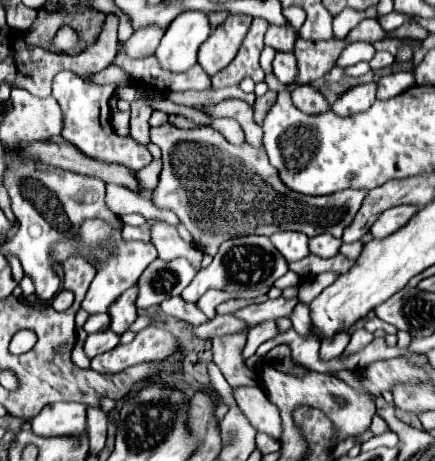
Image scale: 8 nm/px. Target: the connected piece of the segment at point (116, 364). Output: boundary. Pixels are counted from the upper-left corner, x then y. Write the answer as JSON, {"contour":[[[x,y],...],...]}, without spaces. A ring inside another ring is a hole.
{"contour":[[[147,327],[139,331],[129,345],[117,345],[115,349],[93,357],[91,369],[99,373],[119,373],[139,363],[165,359],[173,351],[175,337],[171,337],[171,333],[157,327]]]}

